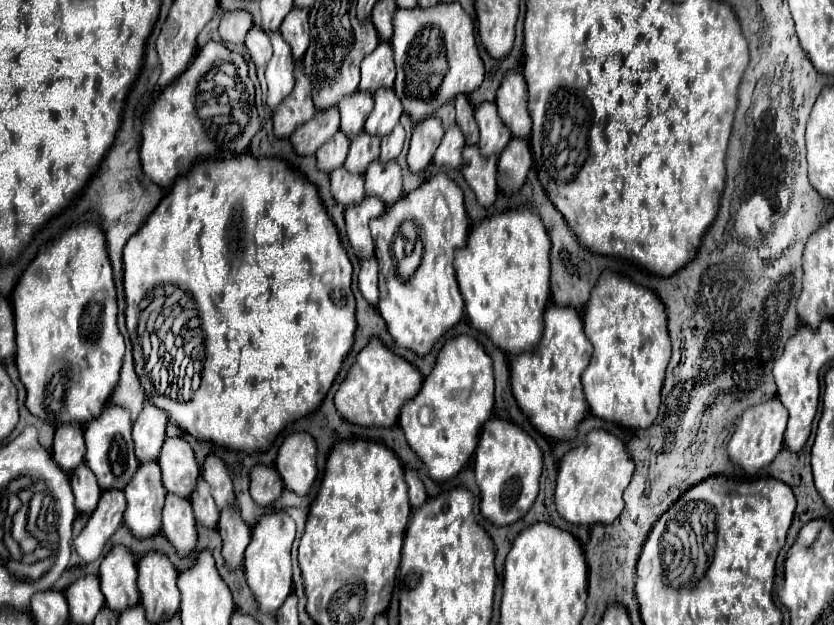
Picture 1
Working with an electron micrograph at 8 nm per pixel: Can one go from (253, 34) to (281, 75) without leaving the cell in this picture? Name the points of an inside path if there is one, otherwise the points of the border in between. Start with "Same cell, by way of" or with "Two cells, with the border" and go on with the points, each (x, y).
Two cells, with the border (265, 31), (268, 34), (268, 37), (270, 38), (270, 43), (273, 47), (272, 58), (270, 59), (270, 62), (267, 64), (266, 67)

